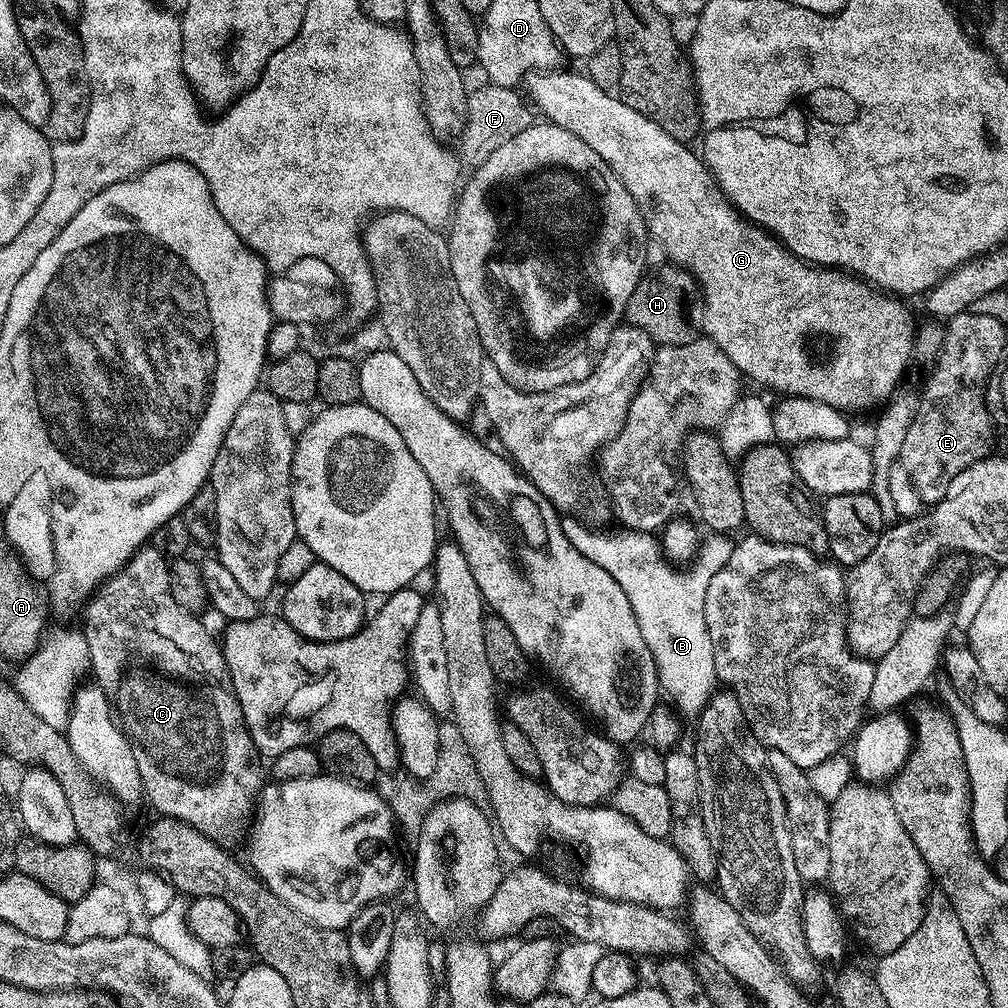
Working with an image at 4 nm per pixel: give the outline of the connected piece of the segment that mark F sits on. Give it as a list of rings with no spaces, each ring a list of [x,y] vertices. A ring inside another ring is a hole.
[[[484,82],[481,88],[473,87],[468,93],[466,126],[458,141],[459,163],[463,167],[465,164],[468,170],[480,168],[482,162],[486,162],[486,158],[490,158],[490,154],[498,150],[498,146],[503,146],[504,143],[510,142],[510,138],[522,134],[522,130],[526,130],[532,123],[534,123],[533,109],[516,88],[498,86],[491,82]]]

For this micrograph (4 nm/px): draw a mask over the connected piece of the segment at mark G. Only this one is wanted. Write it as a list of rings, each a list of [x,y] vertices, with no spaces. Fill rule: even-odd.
[[[536,70],[531,74],[525,75],[522,81],[522,88],[526,93],[527,99],[531,101],[539,115],[540,112],[544,115],[541,117],[547,123],[554,126],[562,126],[562,130],[570,130],[570,134],[574,134],[574,138],[582,138],[582,142],[586,142],[586,146],[590,146],[590,150],[594,150],[594,154],[598,154],[598,158],[602,158],[602,162],[606,162],[606,166],[610,166],[610,170],[619,178],[622,186],[626,186],[630,198],[634,198],[634,202],[644,219],[644,224],[648,227],[649,237],[662,242],[665,257],[671,263],[679,264],[681,268],[688,269],[695,276],[699,291],[701,293],[704,291],[703,335],[718,345],[722,350],[722,354],[726,354],[726,358],[730,358],[730,362],[734,362],[734,366],[740,371],[741,377],[748,379],[749,376],[754,383],[761,384],[764,388],[773,388],[776,392],[784,392],[780,394],[785,397],[801,396],[802,398],[810,398],[818,402],[826,402],[830,406],[841,410],[864,408],[871,400],[884,402],[888,399],[892,389],[901,382],[904,376],[902,375],[904,367],[907,366],[908,360],[911,361],[913,359],[914,323],[912,324],[911,314],[900,305],[903,303],[899,299],[873,292],[867,285],[861,284],[850,274],[845,274],[839,270],[821,270],[819,267],[811,266],[801,260],[799,256],[793,256],[775,236],[738,215],[728,197],[721,192],[716,181],[712,179],[712,174],[708,171],[707,164],[697,153],[695,156],[688,149],[691,147],[685,141],[670,138],[670,134],[666,134],[666,130],[662,130],[662,126],[658,126],[658,122],[650,122],[642,114],[638,114],[638,110],[626,106],[619,95],[606,90],[598,90],[598,86],[594,86],[594,82],[590,82],[590,78],[583,71],[556,71]]]

